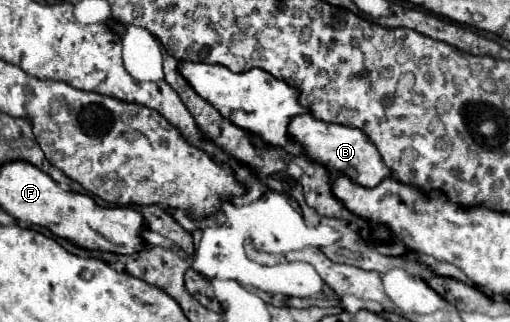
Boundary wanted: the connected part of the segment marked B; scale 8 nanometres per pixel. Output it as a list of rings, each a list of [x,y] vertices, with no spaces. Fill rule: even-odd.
[[[298,114],[288,124],[288,136],[292,138],[292,142],[304,148],[304,154],[308,156],[308,160],[326,166],[334,174],[344,174],[354,184],[360,184],[364,188],[374,188],[386,176],[392,174],[390,168],[382,164],[382,158],[378,150],[374,148],[374,144],[370,144],[370,140],[366,140],[366,134],[358,132],[358,128],[350,128],[342,124],[328,124],[328,122],[316,120],[310,114]]]

